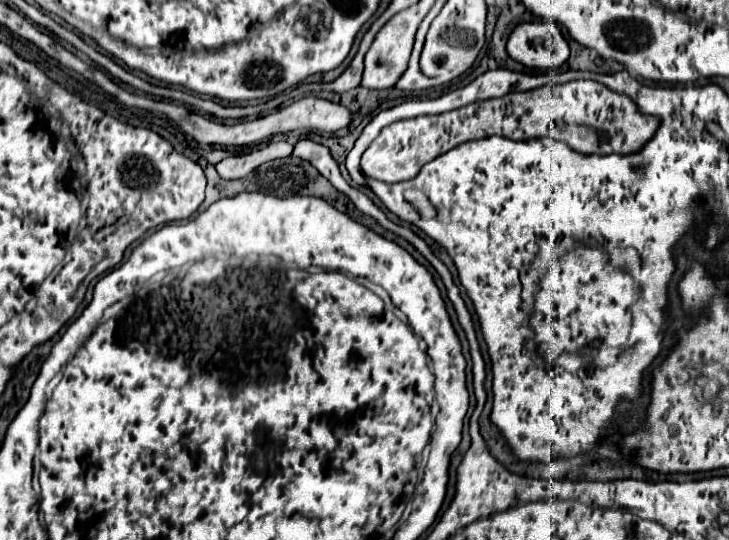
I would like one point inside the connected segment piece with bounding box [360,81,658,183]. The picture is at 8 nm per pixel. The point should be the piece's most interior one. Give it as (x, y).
(587, 116)

